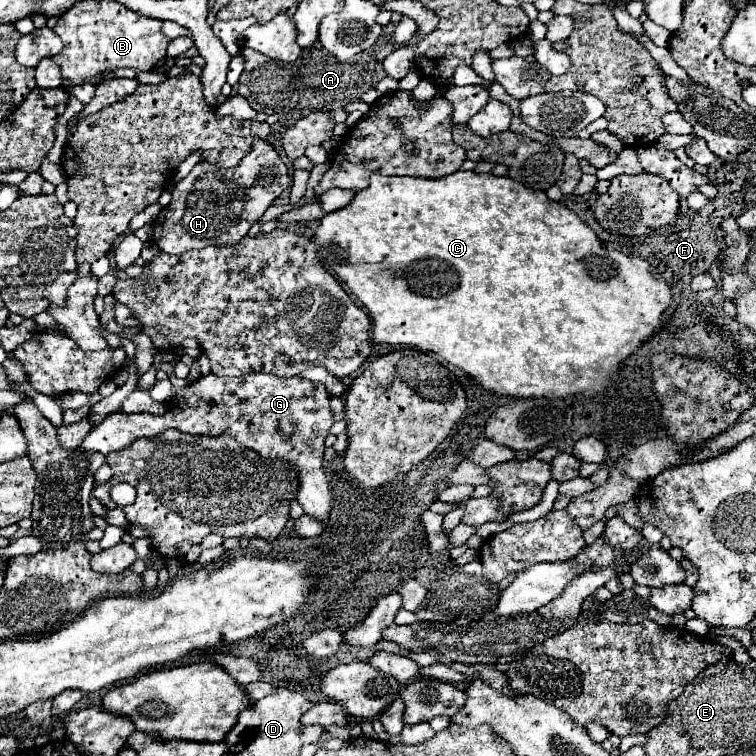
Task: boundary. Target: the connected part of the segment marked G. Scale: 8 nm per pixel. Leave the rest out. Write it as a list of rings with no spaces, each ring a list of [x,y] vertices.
[[[214,374],[202,376],[196,382],[192,382],[188,388],[178,392],[170,402],[168,402],[168,412],[164,416],[152,416],[152,414],[124,414],[124,412],[114,412],[110,414],[104,422],[94,426],[82,440],[80,448],[86,452],[98,452],[108,456],[110,452],[122,450],[126,444],[134,442],[136,438],[142,436],[156,436],[168,428],[176,428],[180,432],[188,434],[204,434],[204,436],[218,436],[220,432],[232,434],[240,444],[246,448],[256,450],[258,454],[264,454],[268,458],[284,458],[294,468],[300,472],[300,490],[298,490],[298,502],[304,508],[304,514],[322,522],[324,526],[330,526],[330,488],[328,480],[324,476],[324,438],[330,432],[330,426],[334,424],[332,420],[332,410],[328,404],[328,392],[320,382],[304,380],[300,376],[286,378],[282,382],[280,378],[270,378],[270,374],[250,374],[242,378],[218,378]]]

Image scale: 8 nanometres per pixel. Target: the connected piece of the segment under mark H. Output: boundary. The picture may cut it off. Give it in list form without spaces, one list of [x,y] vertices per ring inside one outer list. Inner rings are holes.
[[[254,138],[252,150],[234,168],[220,168],[202,160],[174,186],[172,202],[156,216],[152,224],[154,244],[166,254],[184,254],[204,246],[232,246],[248,234],[252,224],[288,186],[288,166],[274,146],[262,138]]]

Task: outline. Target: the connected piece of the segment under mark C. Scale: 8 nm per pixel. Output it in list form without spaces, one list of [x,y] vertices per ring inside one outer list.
[[[372,172],[370,176],[370,186],[364,188],[364,190],[358,190],[352,198],[352,202],[336,212],[330,212],[326,214],[324,218],[320,218],[320,224],[314,232],[314,240],[316,244],[320,246],[320,252],[322,252],[322,260],[326,262],[326,266],[352,290],[352,294],[356,294],[356,298],[368,308],[368,314],[372,318],[372,340],[374,342],[384,342],[384,344],[402,344],[402,346],[412,346],[412,348],[418,348],[422,352],[436,352],[438,356],[442,356],[446,362],[450,362],[452,366],[464,370],[468,376],[472,376],[474,380],[478,380],[486,390],[494,392],[494,394],[508,394],[508,396],[520,396],[520,398],[564,398],[568,394],[580,394],[580,392],[588,392],[588,394],[598,394],[606,388],[608,380],[614,376],[614,372],[618,370],[618,366],[632,354],[632,350],[652,334],[652,330],[658,326],[660,318],[662,318],[662,312],[668,308],[670,304],[670,298],[672,298],[672,292],[670,288],[666,286],[664,278],[660,276],[660,272],[656,272],[650,262],[638,258],[636,254],[624,254],[620,250],[608,250],[602,242],[598,242],[598,236],[594,234],[594,230],[584,224],[570,208],[566,208],[564,204],[560,202],[554,202],[550,200],[544,192],[534,192],[526,186],[522,186],[520,182],[508,178],[508,176],[494,176],[494,174],[478,174],[478,172],[454,172],[452,176],[444,176],[444,178],[410,178],[410,176],[382,176],[380,172]]]

